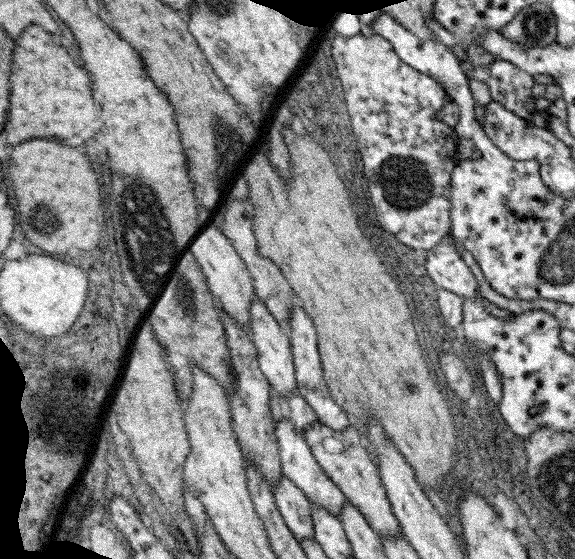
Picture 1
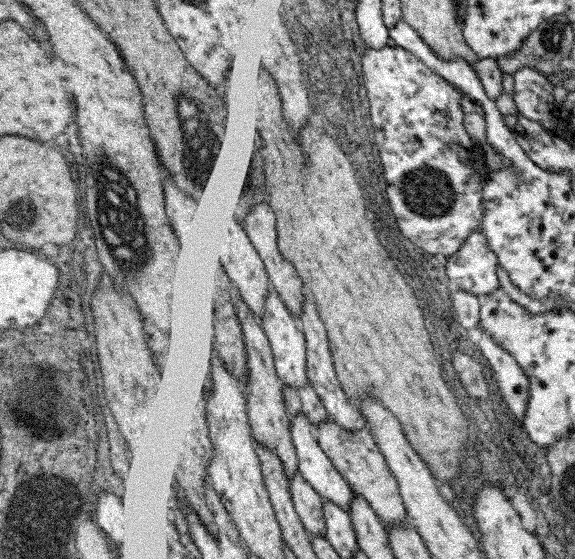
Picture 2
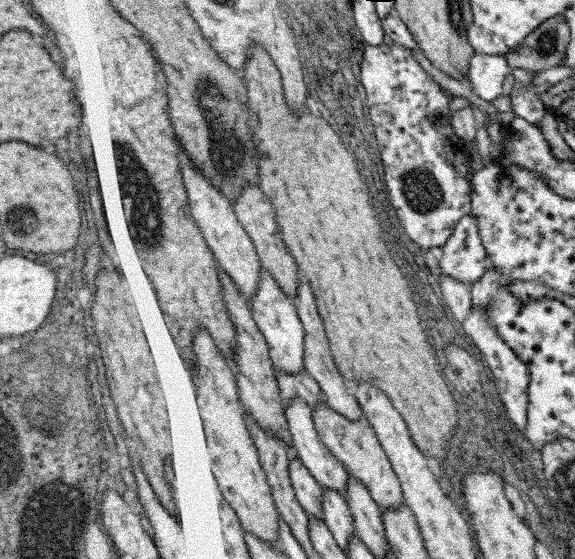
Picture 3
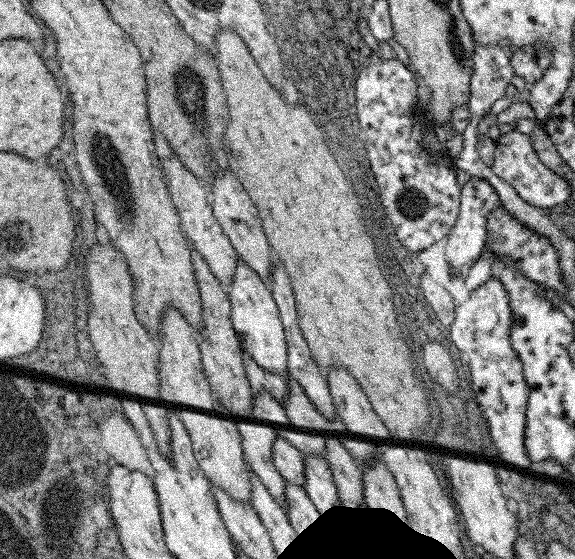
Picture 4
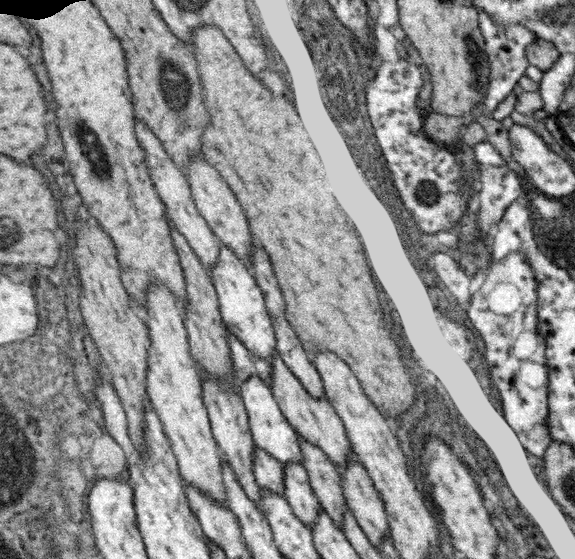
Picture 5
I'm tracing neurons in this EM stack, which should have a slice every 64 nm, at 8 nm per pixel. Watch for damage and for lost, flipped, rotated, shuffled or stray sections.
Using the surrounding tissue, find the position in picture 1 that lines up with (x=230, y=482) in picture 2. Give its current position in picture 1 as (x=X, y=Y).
(x=203, y=473)

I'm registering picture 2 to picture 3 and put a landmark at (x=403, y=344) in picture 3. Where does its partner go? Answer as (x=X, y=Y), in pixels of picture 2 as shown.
(x=402, y=348)

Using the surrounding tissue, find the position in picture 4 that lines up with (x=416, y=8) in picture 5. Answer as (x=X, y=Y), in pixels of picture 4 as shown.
(x=409, y=15)

